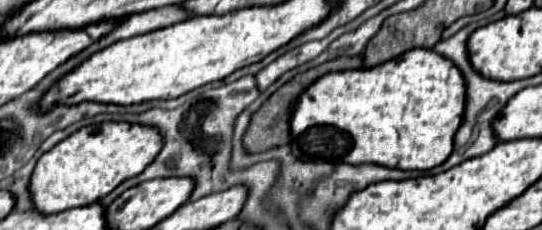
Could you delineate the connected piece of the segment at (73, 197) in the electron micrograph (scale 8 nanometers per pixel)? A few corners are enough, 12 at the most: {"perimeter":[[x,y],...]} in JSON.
{"perimeter":[[104,122],[40,156],[32,206],[94,204],[156,158],[160,134]]}

